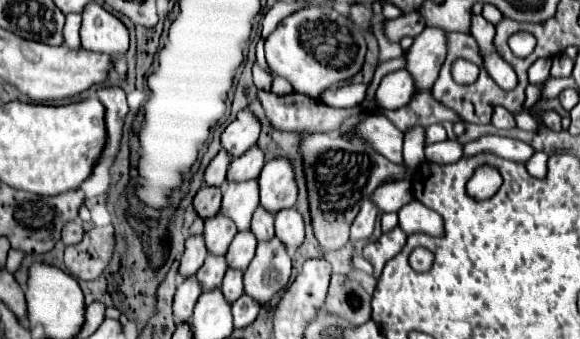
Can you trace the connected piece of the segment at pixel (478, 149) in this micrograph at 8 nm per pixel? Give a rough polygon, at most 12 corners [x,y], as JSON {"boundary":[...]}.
{"boundary":[[485,135],[463,147],[463,157],[493,153],[525,163],[535,151],[517,139]]}

